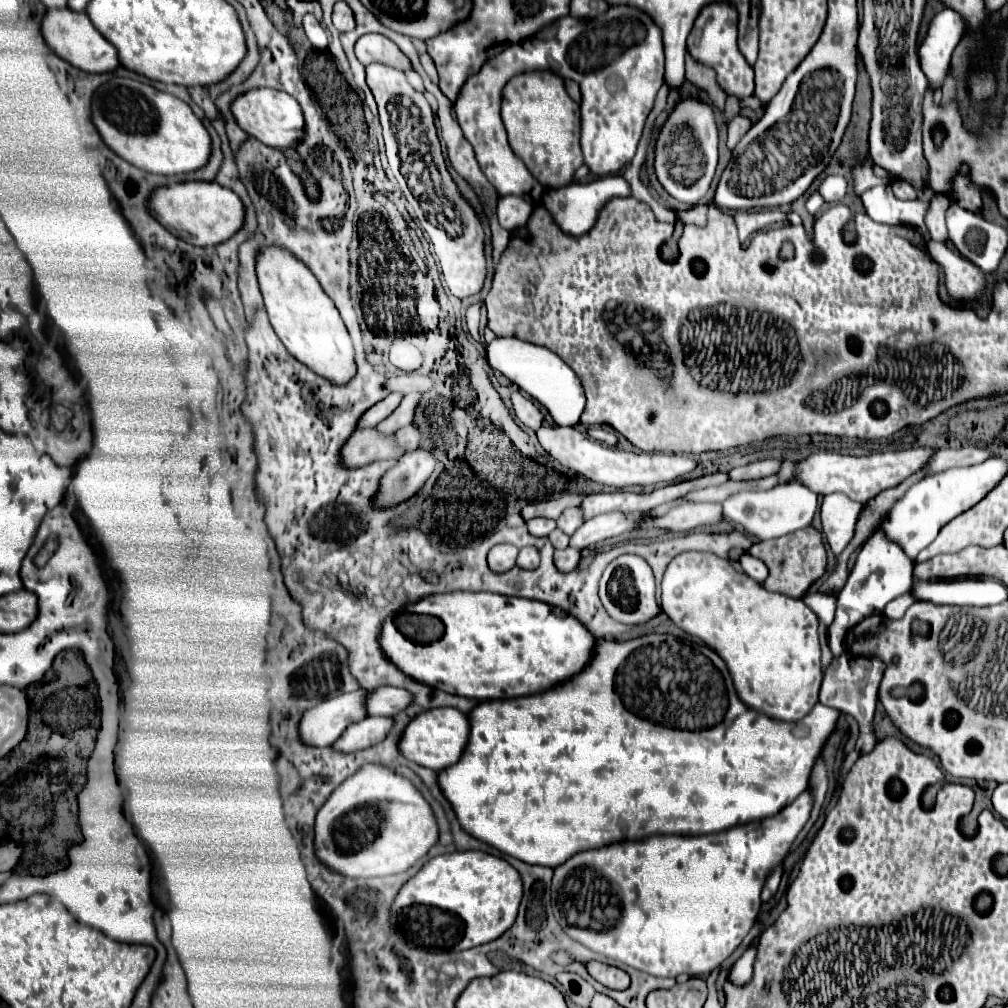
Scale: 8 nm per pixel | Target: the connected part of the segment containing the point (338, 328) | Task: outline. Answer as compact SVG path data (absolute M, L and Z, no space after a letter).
M280 246L264 248L264 252L258 254L256 272L258 272L258 282L260 282L260 290L264 296L264 306L266 306L270 324L272 324L274 332L278 334L278 338L282 340L282 344L286 346L286 350L298 362L308 366L312 372L316 372L320 378L328 380L334 386L346 386L352 380L352 376L356 376L356 360L354 360L352 340L348 336L348 330L346 330L334 302L320 288L314 274L296 256L292 256L288 250L280 248Z

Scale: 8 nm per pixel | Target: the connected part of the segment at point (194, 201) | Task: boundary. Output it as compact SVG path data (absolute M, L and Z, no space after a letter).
M180 182L158 188L150 198L152 216L176 238L192 246L214 246L232 238L244 226L244 202L216 182Z

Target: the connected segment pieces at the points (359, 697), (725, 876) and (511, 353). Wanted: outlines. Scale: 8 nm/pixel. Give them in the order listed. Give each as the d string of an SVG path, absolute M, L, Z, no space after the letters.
M360 688L356 692L324 700L322 704L304 712L300 722L302 740L320 748L332 746L350 724L356 724L368 716L366 696L368 690Z
M808 786L794 800L794 804L786 806L780 814L776 814L772 818L766 818L766 820L750 822L750 824L744 824L744 826L734 826L734 828L718 832L718 834L706 834L706 836L648 836L648 838L636 840L636 842L616 842L616 844L610 844L610 846L604 846L604 848L578 852L576 856L572 856L570 860L566 860L564 864L560 864L554 870L554 880L552 880L554 916L560 922L560 926L564 928L564 932L570 938L574 938L576 942L584 944L586 948L590 948L598 954L604 954L604 956L612 958L612 960L618 960L618 962L624 962L624 964L628 964L636 970L642 970L646 974L660 976L660 978L676 978L678 974L706 976L712 970L716 970L740 946L744 936L754 926L756 916L760 912L760 906L762 906L762 900L760 900L762 886L764 886L766 878L774 872L774 868L780 866L782 860L786 858L786 854L790 852L792 842L796 840L796 836L800 834L800 830L804 828L804 824L810 818L810 810L812 810L812 786Z
M496 338L486 348L488 362L494 370L502 372L508 380L518 384L524 392L528 392L534 400L538 400L550 416L556 420L558 426L576 426L580 420L580 414L584 410L584 388L576 372L560 360L554 352L550 352L544 346L536 346L518 338Z

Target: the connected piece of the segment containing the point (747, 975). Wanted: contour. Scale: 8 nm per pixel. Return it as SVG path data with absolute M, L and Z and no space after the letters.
M752 944L730 968L728 972L728 982L732 982L734 986L744 986L752 980L752 972L754 972L754 960L756 960L756 950L758 944Z

